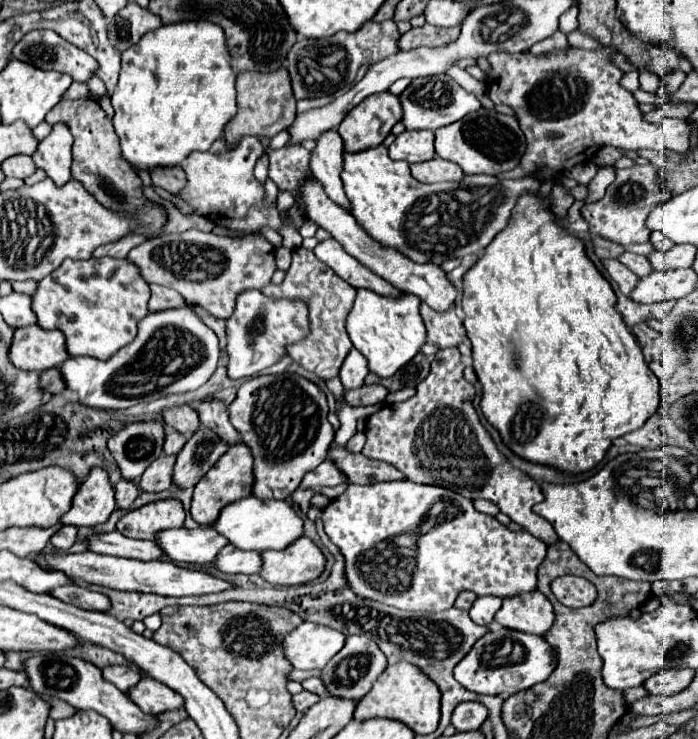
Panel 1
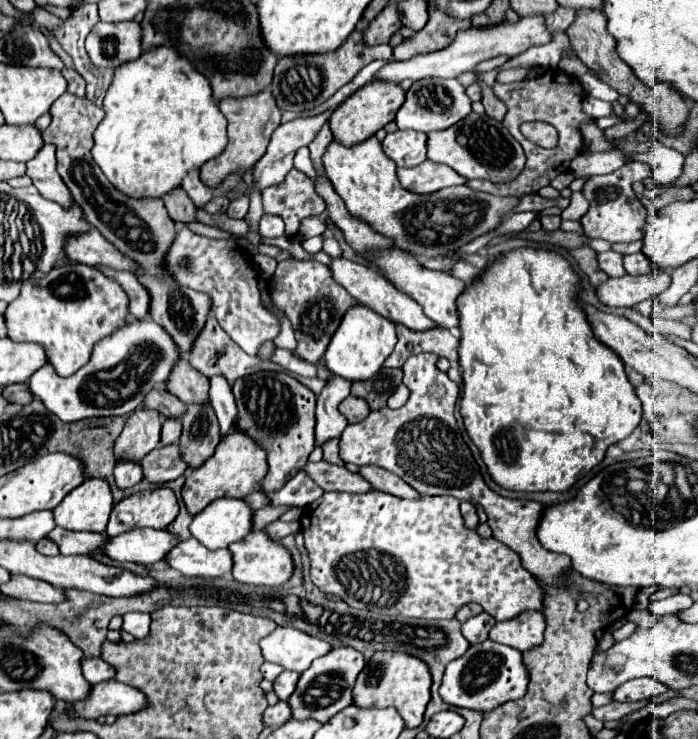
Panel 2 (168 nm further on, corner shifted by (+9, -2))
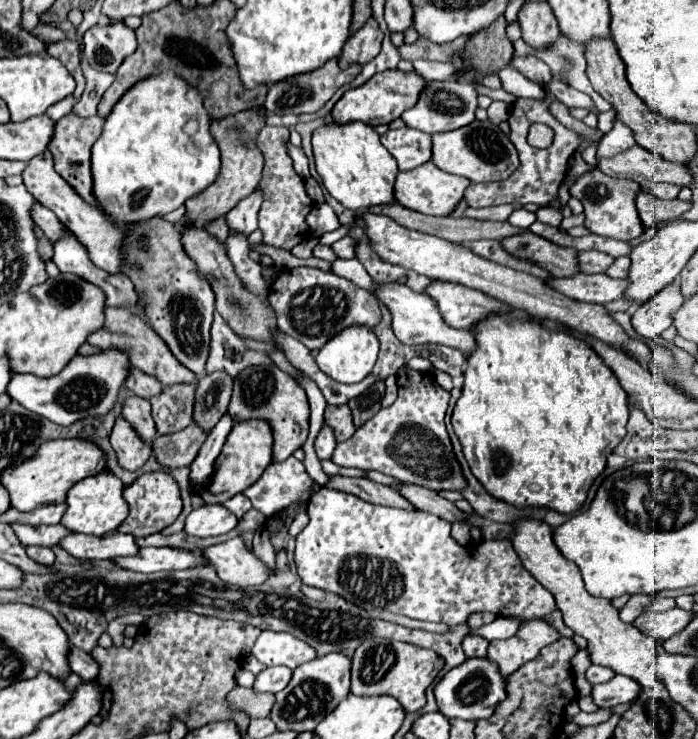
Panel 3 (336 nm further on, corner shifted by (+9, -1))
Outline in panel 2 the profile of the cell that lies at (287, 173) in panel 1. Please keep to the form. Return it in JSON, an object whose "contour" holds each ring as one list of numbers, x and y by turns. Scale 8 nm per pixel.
{"contour":[[292,169,280,185,262,191,264,213,278,215,286,223,286,237,296,237,300,221,326,211,324,199,316,193,312,181,298,169]]}

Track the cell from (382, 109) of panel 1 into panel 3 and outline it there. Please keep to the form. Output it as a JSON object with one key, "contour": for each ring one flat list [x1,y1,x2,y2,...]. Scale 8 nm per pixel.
{"contour":[[386,70,380,74,374,74,364,86,350,88,334,106,332,118,334,124,348,124,348,122,364,122,370,126,390,124,396,120,404,110,412,108,416,104,416,98,420,96,420,90,424,88,424,78,416,72,404,74,400,70]]}

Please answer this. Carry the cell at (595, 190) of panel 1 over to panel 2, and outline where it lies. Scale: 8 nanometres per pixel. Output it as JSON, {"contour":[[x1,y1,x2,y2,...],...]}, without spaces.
{"contour":[[578,191,578,193,572,193,570,197,570,205,562,211,562,219,572,219,572,221,580,221,584,217,584,213,588,211,588,201,584,199,584,195]]}

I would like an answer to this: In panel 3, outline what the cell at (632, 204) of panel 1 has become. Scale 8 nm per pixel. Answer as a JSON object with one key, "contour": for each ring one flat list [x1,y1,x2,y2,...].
{"contour":[[592,170,592,172,582,174,576,180,576,184,570,188,570,194,576,196,584,204,584,216,586,216,584,226,590,232,606,236,606,238,630,242,630,240,640,238,644,232,642,220,640,220,636,204,634,204,638,190,640,190,640,186,630,178,608,178,600,170]]}

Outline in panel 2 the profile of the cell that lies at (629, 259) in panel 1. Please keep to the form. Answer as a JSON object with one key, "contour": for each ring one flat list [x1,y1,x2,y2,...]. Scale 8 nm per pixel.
{"contour":[[616,251,598,253,598,267,600,267,608,277,622,277,622,275,626,275,626,271,624,271,624,267,622,267,622,255,618,255]]}

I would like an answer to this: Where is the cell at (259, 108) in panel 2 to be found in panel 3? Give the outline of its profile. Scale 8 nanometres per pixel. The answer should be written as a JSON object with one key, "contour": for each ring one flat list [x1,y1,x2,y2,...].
{"contour":[[254,106,254,108,242,110,242,112,236,112,236,114,230,114,226,118,218,118,212,122,210,130,222,152,222,168,220,168,218,178,212,182,212,186,202,190,198,196,186,200,186,208,188,208,186,220,192,220,204,226,208,220,228,214,240,202,240,198,248,196,258,186,262,178,264,156,260,148,256,146,256,138,258,138,258,132,266,126,266,116,260,114,260,110,262,106]]}

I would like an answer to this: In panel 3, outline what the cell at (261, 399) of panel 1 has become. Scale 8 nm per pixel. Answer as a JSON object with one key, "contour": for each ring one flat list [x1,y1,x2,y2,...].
{"contour":[[274,364,250,366,234,378,234,394,232,394,228,412,236,422,256,418,256,420,266,420,270,424,272,436,274,436,272,462,284,462,308,440,310,404,308,404,306,392,296,384,292,376,282,372]]}

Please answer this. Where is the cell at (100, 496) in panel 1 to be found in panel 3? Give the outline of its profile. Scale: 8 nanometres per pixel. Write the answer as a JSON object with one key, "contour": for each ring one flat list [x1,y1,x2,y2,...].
{"contour":[[102,470,96,476,80,480,70,488,66,496,66,512,62,516,62,526,72,532,84,532,94,536,102,536,116,530,128,516,128,504,122,498,122,490,124,484,114,474,108,474,108,470]]}

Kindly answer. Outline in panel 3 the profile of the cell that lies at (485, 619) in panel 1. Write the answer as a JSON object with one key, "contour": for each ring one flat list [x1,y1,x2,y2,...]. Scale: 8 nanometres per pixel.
{"contour":[[468,634,468,636,464,636,462,648,464,648,464,654,466,654,468,658,474,658,474,656,486,656,488,640,482,638,482,636,476,636,476,634]]}

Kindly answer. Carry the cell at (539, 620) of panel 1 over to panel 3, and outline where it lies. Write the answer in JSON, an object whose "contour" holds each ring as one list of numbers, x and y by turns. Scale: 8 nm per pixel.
{"contour":[[546,620,522,622,514,636,490,642,488,658,500,664,500,672,504,676,510,676,524,662,534,660,544,646,556,642,558,636,558,630,552,628]]}

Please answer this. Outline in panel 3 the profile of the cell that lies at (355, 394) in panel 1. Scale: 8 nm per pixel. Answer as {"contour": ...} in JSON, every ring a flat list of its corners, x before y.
{"contour":[[348,404,326,406,324,420,334,428,338,442,348,440,348,438,354,434,354,430,356,430,356,426,354,426,354,422,352,422,352,410,350,410]]}

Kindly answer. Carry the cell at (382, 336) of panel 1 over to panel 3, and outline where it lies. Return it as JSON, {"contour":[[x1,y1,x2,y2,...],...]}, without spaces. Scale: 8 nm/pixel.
{"contour":[[356,324,356,326,344,328,338,336,334,336,330,342,326,342,324,348,316,356,316,364,320,366,322,372,332,376,336,382,352,384,352,382,364,380,372,372,376,358,378,358,378,352,380,352,380,340,374,334,374,330,368,326]]}

